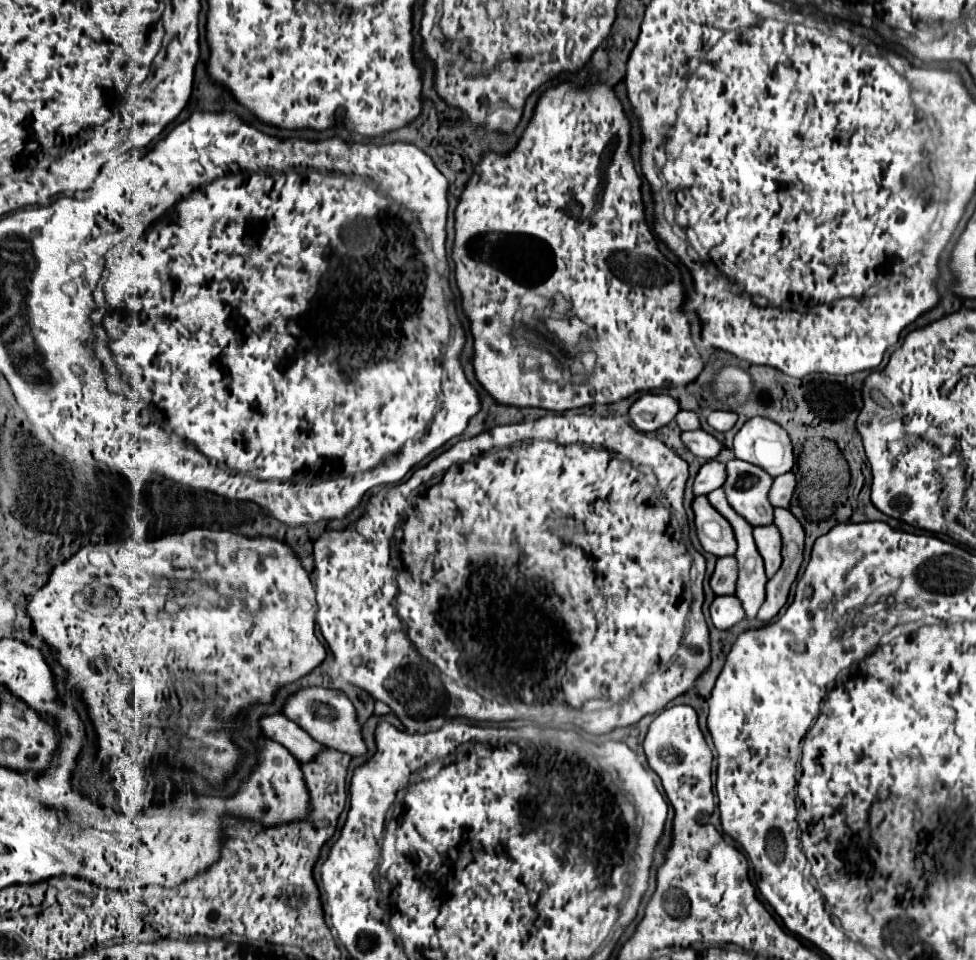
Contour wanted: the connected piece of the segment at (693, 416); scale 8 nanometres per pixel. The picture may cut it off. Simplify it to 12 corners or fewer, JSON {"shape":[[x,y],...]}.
{"shape":[[680,410],[676,422],[682,430],[698,430],[696,412]]}

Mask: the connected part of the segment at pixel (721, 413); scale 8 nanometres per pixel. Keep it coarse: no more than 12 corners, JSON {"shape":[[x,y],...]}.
{"shape":[[714,410],[708,424],[718,430],[730,430],[738,420],[736,412]]}

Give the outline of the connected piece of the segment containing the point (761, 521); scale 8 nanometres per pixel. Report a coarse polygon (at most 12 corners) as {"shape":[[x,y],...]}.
{"shape":[[730,460],[724,490],[752,526],[772,524],[774,478],[744,460]]}

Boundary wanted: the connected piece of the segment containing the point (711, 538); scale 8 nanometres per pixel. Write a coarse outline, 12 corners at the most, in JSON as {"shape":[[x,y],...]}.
{"shape":[[694,500],[696,532],[714,556],[738,548],[730,522],[706,502]]}

